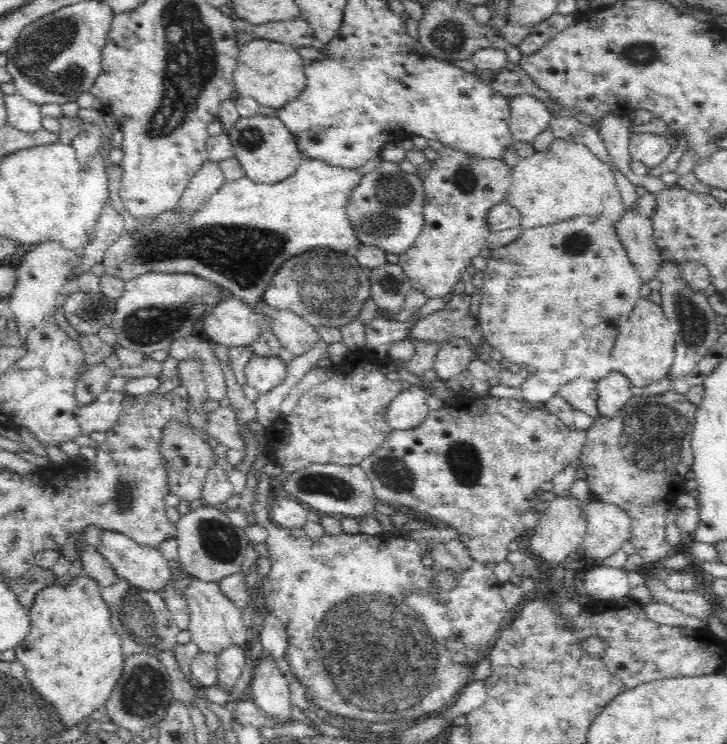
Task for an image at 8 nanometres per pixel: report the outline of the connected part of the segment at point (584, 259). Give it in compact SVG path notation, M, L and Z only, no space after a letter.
M605 214L595 219L588 216L576 216L576 218L568 218L564 222L554 222L546 224L546 226L536 226L534 228L525 229L520 238L516 242L511 242L506 246L501 246L491 252L491 256L487 259L487 264L482 271L483 285L480 289L481 305L477 319L481 323L481 328L488 342L502 352L502 356L510 363L518 364L521 368L528 372L542 372L542 370L560 370L562 364L566 362L566 358L572 354L584 354L586 350L590 354L610 354L610 350L614 350L614 344L618 339L618 328L620 323L628 320L628 316L632 314L632 310L638 306L640 297L640 288L643 281L638 276L637 270L630 262L624 245L618 238L615 225L610 222L609 217Z

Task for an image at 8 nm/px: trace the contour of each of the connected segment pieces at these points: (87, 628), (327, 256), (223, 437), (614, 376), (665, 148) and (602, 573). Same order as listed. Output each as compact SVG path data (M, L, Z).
M89 576L40 590L29 608L30 630L15 648L18 662L26 666L28 680L38 694L58 711L65 728L74 728L108 702L120 680L124 653L120 635L111 625L102 587Z
M316 247L302 256L286 260L274 275L270 286L264 291L263 305L274 310L290 310L302 317L313 328L342 328L357 318L364 307L364 302L371 294L371 285L363 273L363 267L352 252L338 252L332 249Z
M231 406L218 407L208 415L205 432L230 450L245 451L245 439L238 431L235 413Z
M615 371L597 382L597 390L599 413L608 418L614 418L614 414L618 414L618 410L622 410L633 396L628 378Z
M637 133L630 136L630 154L634 161L654 168L668 158L672 146L668 138L654 133Z
M589 564L584 576L584 588L580 594L589 601L612 601L629 597L631 585L627 571L601 564Z

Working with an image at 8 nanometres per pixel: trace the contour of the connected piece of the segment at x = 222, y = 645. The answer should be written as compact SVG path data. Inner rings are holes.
M195 577L190 578L185 598L190 609L191 641L202 652L218 655L228 646L241 646L246 644L246 626L243 623L243 611L228 599L217 582L208 582Z

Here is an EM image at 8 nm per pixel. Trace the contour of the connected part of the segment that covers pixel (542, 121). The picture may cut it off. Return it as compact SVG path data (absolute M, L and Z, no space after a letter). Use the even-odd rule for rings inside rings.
M523 94L509 98L510 130L515 141L532 143L534 138L550 126L554 115L539 98Z

